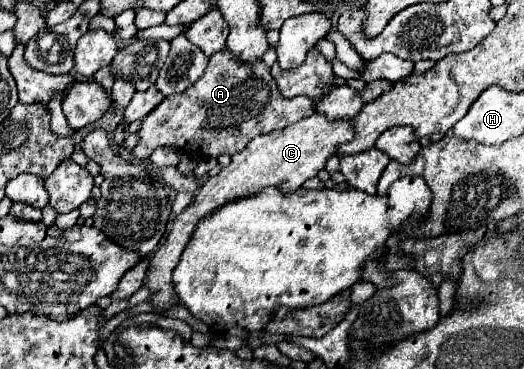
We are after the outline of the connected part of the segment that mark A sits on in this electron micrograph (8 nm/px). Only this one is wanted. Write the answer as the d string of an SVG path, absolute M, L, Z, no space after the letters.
M223 50L217 52L209 58L209 66L203 72L203 76L185 92L175 94L175 96L167 96L157 108L155 112L149 112L149 116L145 116L141 120L141 128L139 128L139 144L131 150L131 156L135 160L145 160L155 148L159 146L171 146L171 148L179 148L179 150L187 150L187 152L199 152L205 156L221 156L221 154L233 154L239 152L247 146L249 140L253 140L255 136L285 128L287 124L293 124L297 120L303 120L307 116L313 114L313 102L307 96L295 96L293 100L287 100L279 94L277 84L269 72L269 68L263 64L263 60L257 60L255 64L243 64L239 60L235 60L231 56L231 52Z

